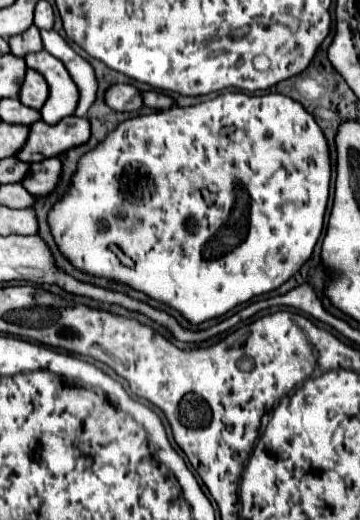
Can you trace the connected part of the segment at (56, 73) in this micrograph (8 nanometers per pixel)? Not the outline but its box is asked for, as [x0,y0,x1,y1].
[25,50,79,124]

